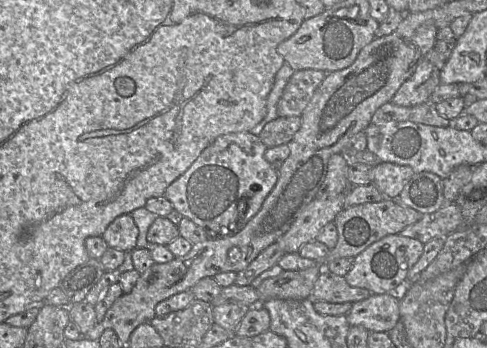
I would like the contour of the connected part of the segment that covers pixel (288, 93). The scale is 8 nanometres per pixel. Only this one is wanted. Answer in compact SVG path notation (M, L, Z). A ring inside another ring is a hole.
M315 69L295 71L278 102L278 116L301 117L326 74L324 71Z

